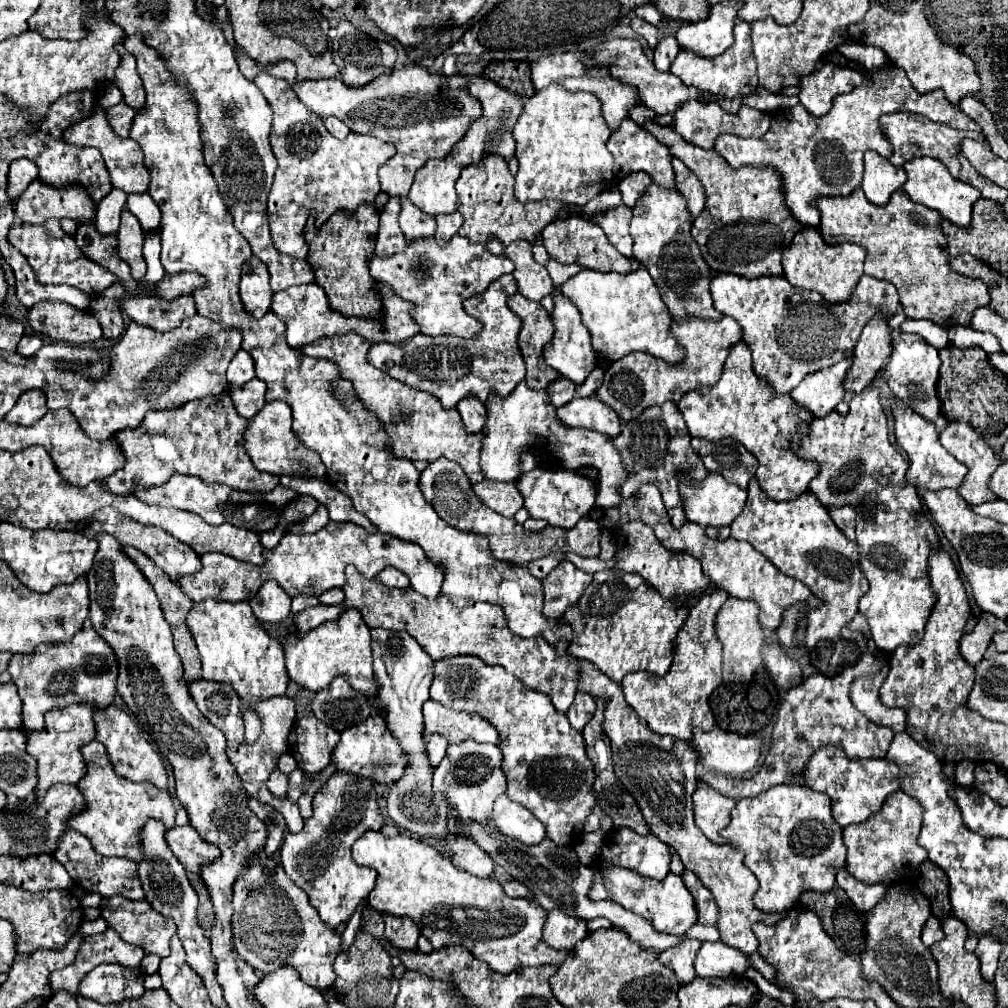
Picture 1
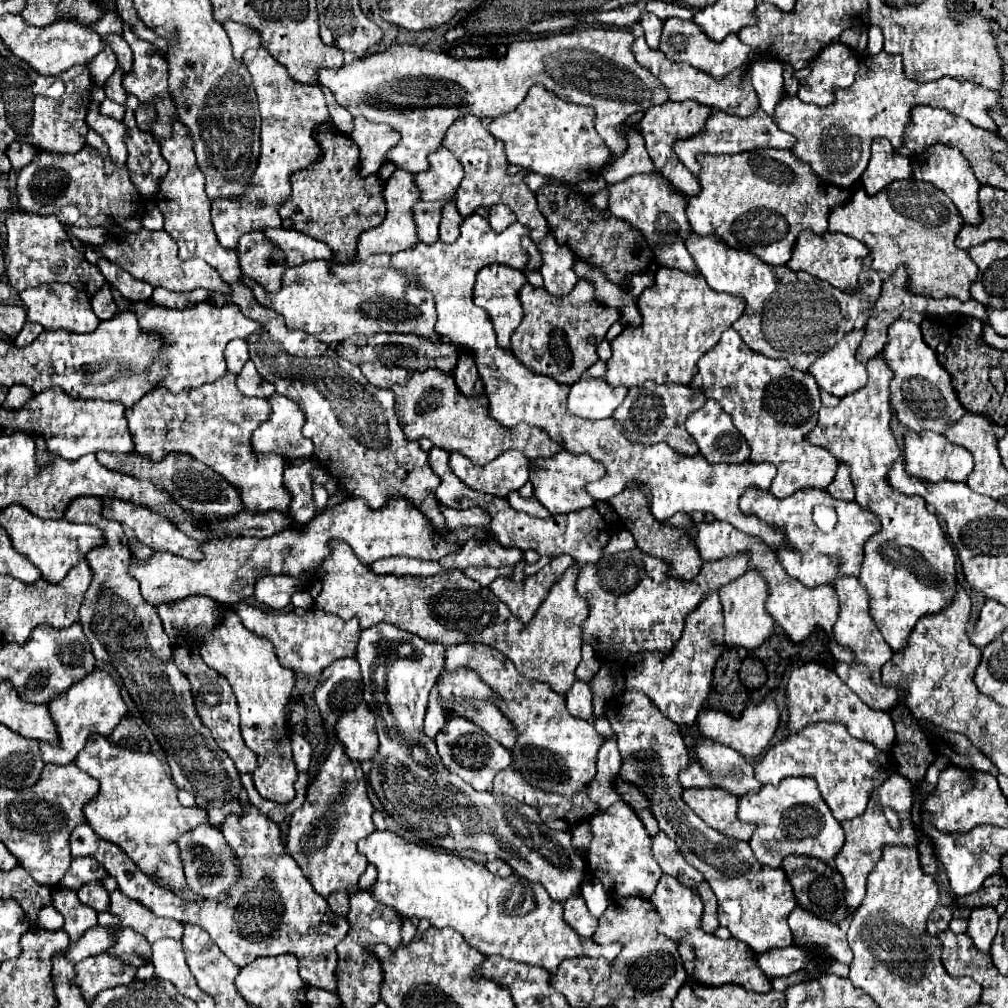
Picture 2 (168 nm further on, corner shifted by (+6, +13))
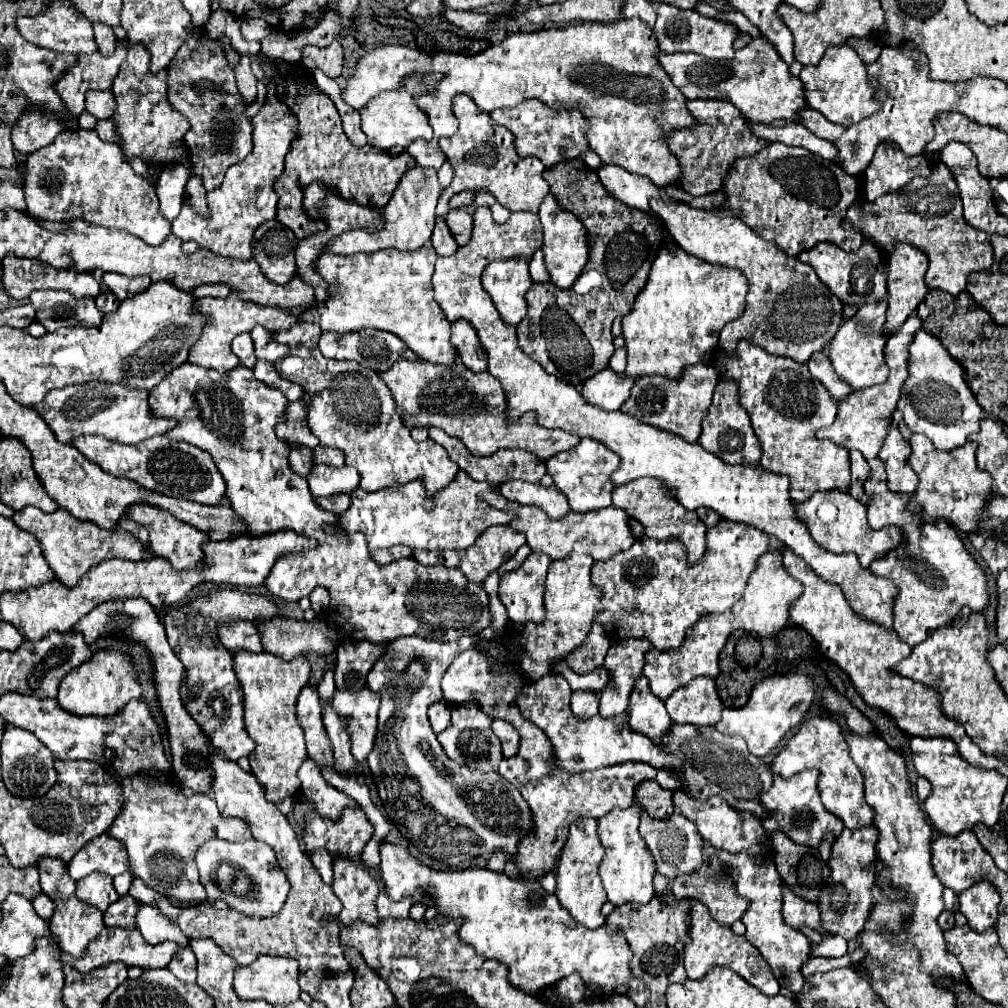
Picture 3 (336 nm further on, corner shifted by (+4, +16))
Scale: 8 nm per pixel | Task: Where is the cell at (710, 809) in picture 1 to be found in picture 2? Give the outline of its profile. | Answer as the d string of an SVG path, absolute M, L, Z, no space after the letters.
M691 787L683 791L683 801L713 829L727 837L749 841L753 825L737 819L737 797L719 787Z

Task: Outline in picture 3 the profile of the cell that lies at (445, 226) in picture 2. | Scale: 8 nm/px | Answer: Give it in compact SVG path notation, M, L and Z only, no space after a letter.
M463 208L451 210L451 212L447 214L445 222L447 222L447 226L451 228L451 234L453 234L453 238L457 240L459 246L469 244L469 240L471 240L471 230L473 230L473 218L471 218L471 214L469 214L467 210L463 210Z

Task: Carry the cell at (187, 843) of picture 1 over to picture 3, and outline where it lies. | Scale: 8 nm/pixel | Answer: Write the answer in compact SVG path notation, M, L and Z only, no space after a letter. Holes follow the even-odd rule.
M207 840L197 850L197 868L199 868L201 882L203 882L205 890L207 890L207 896L211 900L225 900L231 908L235 908L237 912L243 912L245 916L255 916L255 918L273 916L283 908L285 898L289 894L287 876L279 868L273 848L263 844L263 842L257 842L257 840L249 840L249 842ZM225 866L233 866L235 870L245 874L245 878L249 882L249 890L247 892L233 892L231 886L225 886L221 882L221 872L225 872L223 870Z

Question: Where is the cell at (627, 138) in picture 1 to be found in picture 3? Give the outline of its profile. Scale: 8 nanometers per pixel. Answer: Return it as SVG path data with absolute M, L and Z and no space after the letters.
M689 100L689 112L697 120L695 126L687 130L677 130L669 140L671 152L681 162L681 188L691 196L705 196L711 192L719 192L723 188L725 178L729 176L729 168L737 158L759 152L767 142L759 140L751 128L747 128L749 120L725 100Z

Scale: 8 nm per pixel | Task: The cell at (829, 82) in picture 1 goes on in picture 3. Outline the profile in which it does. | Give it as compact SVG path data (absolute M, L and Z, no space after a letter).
M847 44L829 46L819 64L803 66L799 78L805 86L807 104L813 110L819 110L827 120L831 120L835 124L841 124L847 128L847 126L875 114L875 110L879 110L879 104L875 102L875 88L871 86L865 64L857 56L857 52Z

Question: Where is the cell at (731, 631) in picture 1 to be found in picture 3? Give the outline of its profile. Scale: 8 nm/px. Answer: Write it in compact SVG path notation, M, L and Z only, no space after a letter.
M777 548L775 552L765 552L759 558L759 566L753 572L753 576L747 582L747 588L739 602L733 606L733 626L739 630L753 632L757 636L773 636L777 634L789 620L789 608L791 604L803 594L803 588L797 580L793 580L785 568L781 558L783 548Z

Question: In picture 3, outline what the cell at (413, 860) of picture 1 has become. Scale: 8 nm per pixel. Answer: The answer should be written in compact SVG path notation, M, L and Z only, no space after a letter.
M393 844L381 846L381 874L391 900L411 896L413 902L435 906L441 916L463 918L461 940L475 946L481 956L505 964L511 984L527 994L535 994L573 972L581 976L589 994L627 994L629 990L645 988L629 968L633 952L623 934L609 932L605 926L595 930L579 926L557 896L547 894L539 882L513 880L487 868L431 870Z

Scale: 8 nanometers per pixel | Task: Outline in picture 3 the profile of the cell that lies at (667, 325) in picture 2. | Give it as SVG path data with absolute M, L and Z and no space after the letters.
M663 242L643 292L639 292L633 310L623 316L627 374L679 378L685 366L701 362L705 352L715 350L719 330L743 314L747 290L743 272L687 256L679 246L669 250Z

